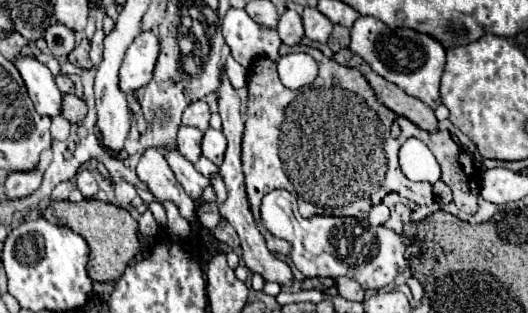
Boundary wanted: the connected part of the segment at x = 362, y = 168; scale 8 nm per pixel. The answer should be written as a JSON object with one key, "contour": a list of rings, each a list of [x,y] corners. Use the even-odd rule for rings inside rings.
{"contour":[[[282,44],[282,48],[280,48],[280,54],[290,54],[290,52],[306,52],[306,54],[310,54],[316,62],[318,62],[318,76],[316,76],[316,80],[308,86],[308,88],[314,88],[314,90],[318,90],[318,100],[314,98],[314,100],[298,100],[300,96],[302,96],[302,90],[288,90],[282,82],[280,82],[280,78],[278,78],[278,72],[276,72],[276,64],[270,60],[270,58],[256,58],[256,62],[252,62],[252,66],[250,66],[250,72],[248,72],[248,102],[250,102],[250,106],[248,106],[248,112],[246,112],[246,132],[244,132],[244,138],[242,138],[242,166],[244,166],[244,182],[246,182],[246,194],[248,194],[248,202],[250,202],[250,210],[252,210],[252,216],[254,216],[254,222],[256,222],[256,226],[258,226],[258,230],[262,232],[262,236],[266,238],[266,244],[268,244],[268,250],[270,252],[274,252],[274,254],[290,254],[290,250],[292,250],[292,246],[286,242],[286,240],[278,240],[276,236],[272,236],[264,226],[262,226],[262,222],[260,222],[260,200],[262,200],[262,196],[264,196],[264,192],[270,192],[270,190],[276,190],[276,188],[284,188],[284,190],[288,190],[290,194],[294,194],[296,196],[296,200],[298,200],[298,208],[300,208],[300,214],[304,216],[304,218],[312,218],[312,216],[354,216],[354,218],[366,218],[368,216],[368,212],[370,212],[370,206],[372,206],[372,196],[378,192],[378,202],[386,196],[386,194],[390,194],[390,192],[398,192],[400,196],[404,196],[404,198],[408,198],[408,200],[412,200],[412,202],[416,202],[416,204],[426,204],[426,206],[430,206],[430,204],[434,204],[434,192],[432,192],[432,184],[416,184],[416,182],[410,182],[404,174],[402,174],[402,170],[400,170],[400,166],[398,166],[398,150],[400,150],[400,146],[402,146],[402,142],[406,140],[406,138],[410,138],[410,136],[414,136],[414,138],[418,138],[418,140],[422,140],[432,152],[434,152],[434,156],[436,156],[436,160],[438,160],[438,164],[440,164],[440,168],[442,168],[442,182],[452,190],[452,194],[454,194],[454,202],[456,202],[456,206],[458,208],[462,208],[462,210],[466,210],[466,212],[476,212],[476,200],[478,200],[478,196],[480,196],[480,174],[470,174],[470,172],[466,172],[466,166],[470,166],[470,162],[460,162],[460,154],[462,154],[462,148],[450,138],[450,132],[448,130],[438,130],[438,132],[434,132],[434,134],[430,134],[430,132],[424,132],[424,130],[420,130],[420,128],[416,128],[410,120],[406,120],[406,118],[398,118],[392,110],[388,110],[384,104],[380,104],[378,100],[376,100],[376,96],[374,96],[374,90],[372,90],[372,86],[368,84],[368,80],[360,74],[360,70],[356,70],[356,68],[348,68],[348,66],[340,66],[336,60],[332,60],[332,58],[326,58],[320,50],[316,50],[316,48],[310,48],[310,46],[304,46],[304,44],[296,44],[296,46],[284,46]],[[290,104],[294,104],[294,108],[296,110],[290,110],[292,114],[290,114],[290,122],[288,122],[288,140],[286,140],[286,148],[282,148],[282,144],[280,144],[280,134],[282,134],[282,124],[284,124],[284,118],[286,118],[286,108],[290,106]],[[392,122],[400,122],[400,126],[402,126],[402,134],[400,134],[400,138],[392,138],[392,134],[390,134],[390,124]]]}

